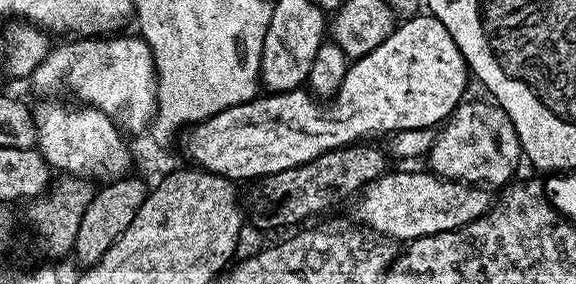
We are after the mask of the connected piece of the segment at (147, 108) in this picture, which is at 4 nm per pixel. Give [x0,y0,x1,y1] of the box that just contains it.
[31,35,157,133]

